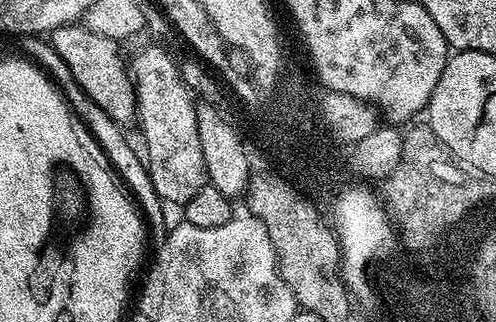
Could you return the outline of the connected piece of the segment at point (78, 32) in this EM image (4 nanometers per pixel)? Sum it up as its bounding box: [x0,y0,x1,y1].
[49,22,136,126]

